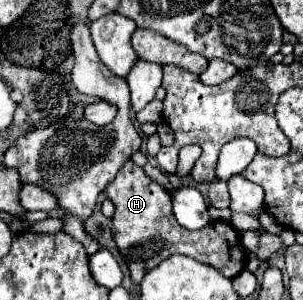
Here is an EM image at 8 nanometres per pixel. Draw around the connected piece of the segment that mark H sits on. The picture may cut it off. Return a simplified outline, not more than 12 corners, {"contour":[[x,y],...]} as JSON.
{"contour":[[131,159],[105,189],[133,283],[181,253],[235,277],[239,233],[181,227],[171,195]]}

